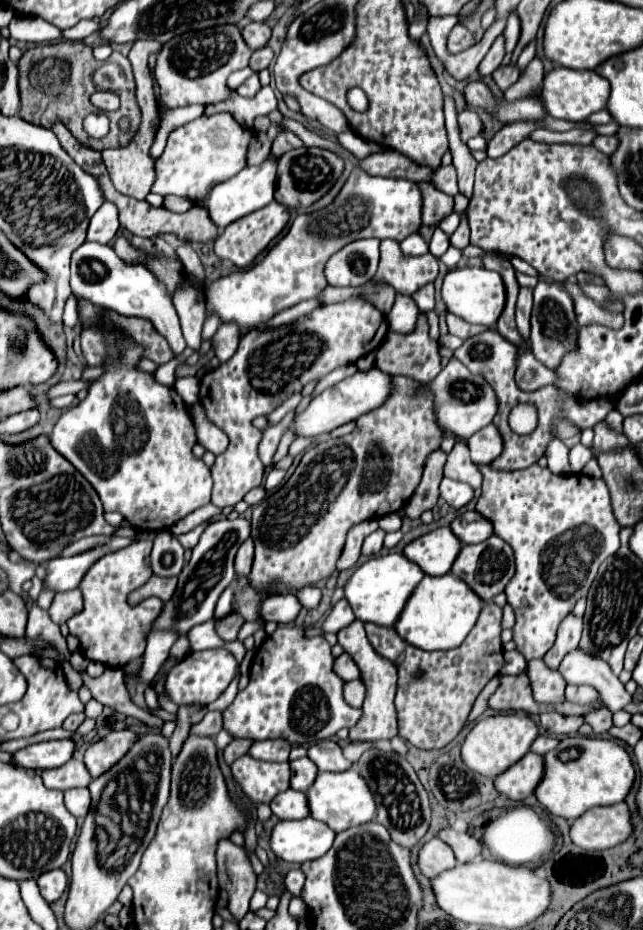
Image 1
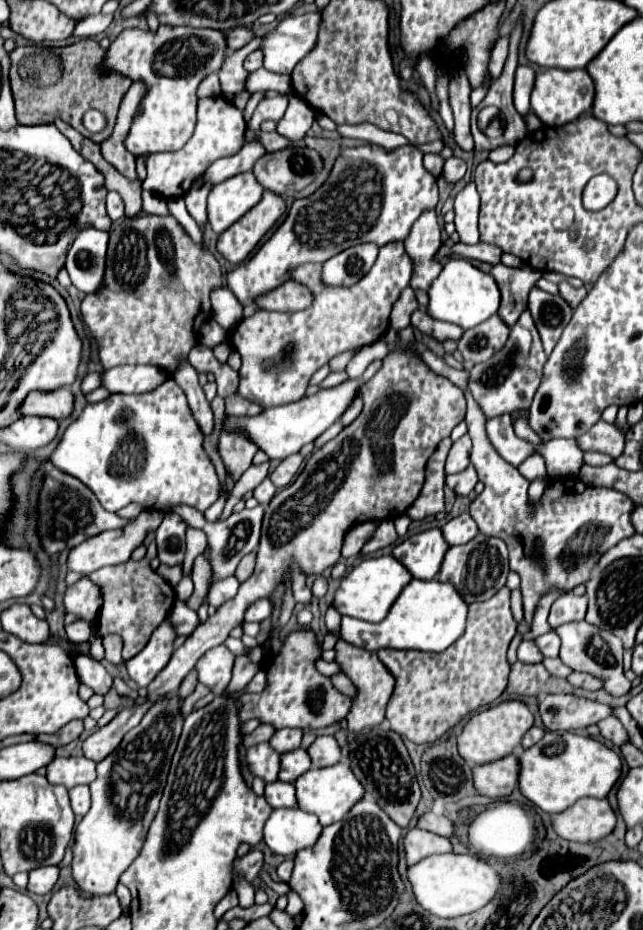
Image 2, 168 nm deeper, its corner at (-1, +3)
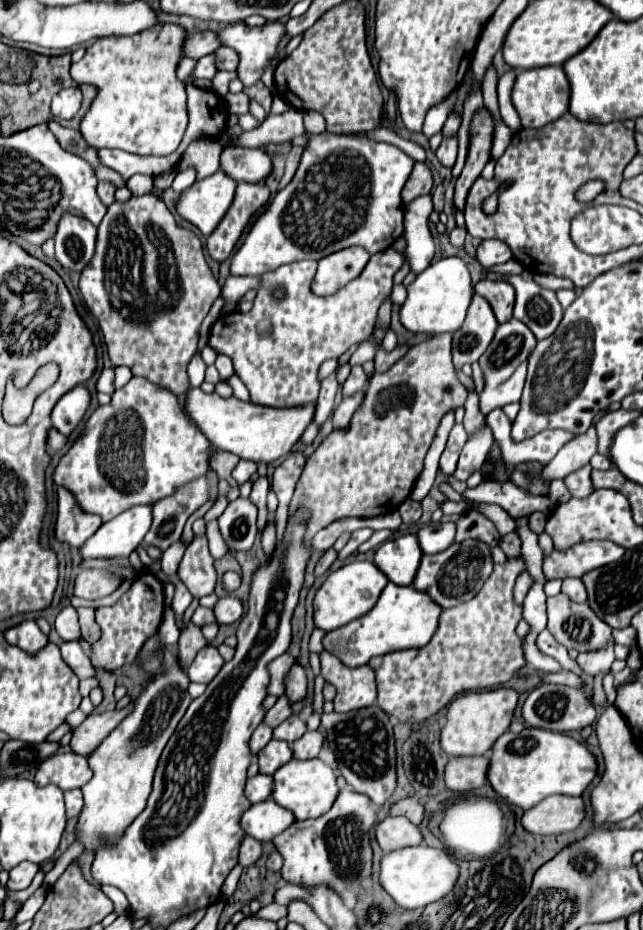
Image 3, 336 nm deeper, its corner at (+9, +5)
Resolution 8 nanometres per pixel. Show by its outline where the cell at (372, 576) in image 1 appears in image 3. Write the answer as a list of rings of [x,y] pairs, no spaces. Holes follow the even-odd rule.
[[[355,561],[355,563],[343,565],[337,571],[331,571],[327,575],[325,583],[317,589],[315,599],[313,599],[315,627],[329,633],[337,627],[347,625],[353,619],[365,615],[377,603],[377,599],[379,599],[385,585],[387,585],[387,577],[375,567],[373,561]]]

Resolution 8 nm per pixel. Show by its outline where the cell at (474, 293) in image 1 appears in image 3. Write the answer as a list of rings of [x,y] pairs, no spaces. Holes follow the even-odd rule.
[[[445,257],[431,263],[407,285],[407,299],[399,309],[399,319],[411,333],[455,333],[463,325],[471,295],[473,287],[467,265],[459,257]]]

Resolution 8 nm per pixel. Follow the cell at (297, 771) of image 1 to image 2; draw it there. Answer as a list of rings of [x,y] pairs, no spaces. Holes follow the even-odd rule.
[[[295,749],[295,751],[289,751],[289,753],[281,755],[279,779],[287,781],[287,783],[295,783],[295,779],[301,777],[309,769],[311,769],[311,759],[309,759],[307,751]]]

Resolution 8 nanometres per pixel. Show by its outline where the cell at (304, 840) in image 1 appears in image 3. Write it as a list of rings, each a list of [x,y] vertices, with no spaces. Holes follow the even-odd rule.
[[[271,799],[261,801],[251,805],[247,811],[243,811],[241,815],[241,829],[259,839],[259,841],[271,841],[275,835],[279,835],[281,831],[285,831],[285,827],[289,827],[295,821],[293,813],[279,807],[277,803],[273,803]]]

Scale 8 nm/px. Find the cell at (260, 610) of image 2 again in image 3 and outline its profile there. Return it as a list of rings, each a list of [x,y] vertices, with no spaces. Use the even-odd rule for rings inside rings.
[[[227,595],[227,597],[221,597],[215,607],[213,607],[213,615],[215,615],[215,621],[219,625],[231,625],[235,621],[241,619],[243,615],[243,605],[239,599]]]

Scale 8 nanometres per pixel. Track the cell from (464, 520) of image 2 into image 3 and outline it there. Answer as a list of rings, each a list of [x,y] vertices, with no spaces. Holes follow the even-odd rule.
[[[431,523],[417,531],[419,547],[423,553],[441,553],[455,539],[455,523]]]

